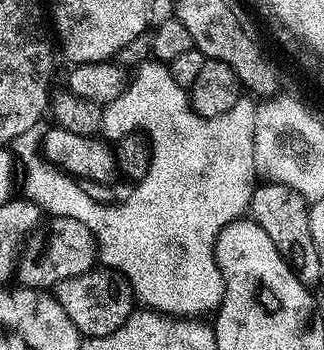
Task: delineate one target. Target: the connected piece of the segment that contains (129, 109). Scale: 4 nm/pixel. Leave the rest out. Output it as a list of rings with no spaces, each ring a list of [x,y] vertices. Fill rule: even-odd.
[[[149,60],[139,65],[135,72],[140,82],[133,81],[120,98],[103,105],[100,124],[103,139],[119,142],[130,133],[138,131],[145,132],[151,139],[154,136],[154,124],[158,124],[158,120],[166,120],[166,116],[162,116],[166,108],[174,108],[174,112],[182,112],[182,116],[190,116],[194,112],[194,120],[202,119],[203,116],[190,107],[189,91],[173,81],[170,69],[165,63]]]

